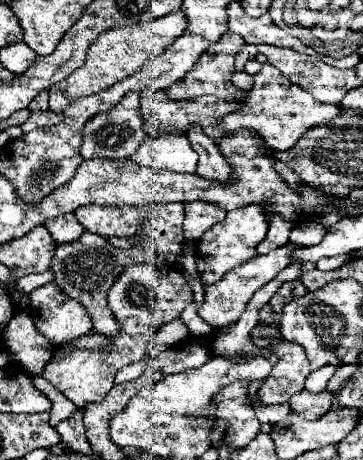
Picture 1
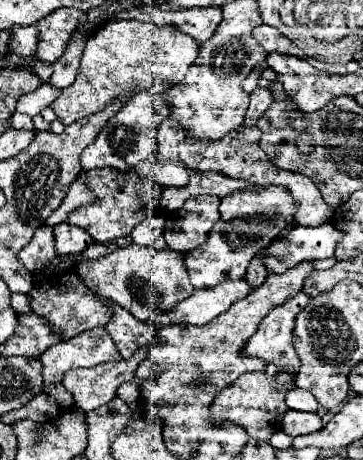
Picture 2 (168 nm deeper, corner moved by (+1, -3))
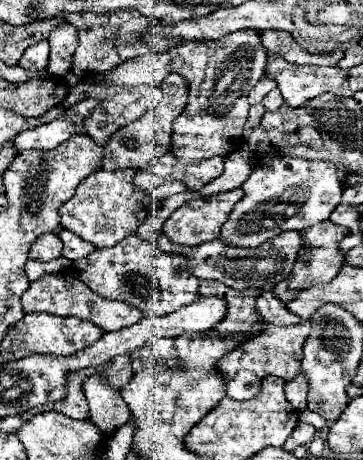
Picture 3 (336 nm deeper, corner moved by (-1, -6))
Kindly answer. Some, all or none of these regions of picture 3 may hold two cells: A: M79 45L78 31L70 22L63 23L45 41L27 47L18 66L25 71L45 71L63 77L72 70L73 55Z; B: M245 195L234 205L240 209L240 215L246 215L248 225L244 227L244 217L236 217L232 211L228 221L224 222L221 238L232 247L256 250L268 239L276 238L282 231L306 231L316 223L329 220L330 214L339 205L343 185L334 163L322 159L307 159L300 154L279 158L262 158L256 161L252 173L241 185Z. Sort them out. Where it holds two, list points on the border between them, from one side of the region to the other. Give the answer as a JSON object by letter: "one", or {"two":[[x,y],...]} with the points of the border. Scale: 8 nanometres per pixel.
{"A":{"two":[[47,40],[49,46],[47,70]]},"B":"one"}

